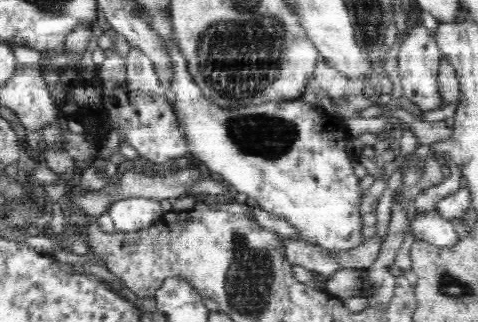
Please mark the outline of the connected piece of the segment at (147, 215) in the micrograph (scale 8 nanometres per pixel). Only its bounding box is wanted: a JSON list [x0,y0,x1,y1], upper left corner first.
[109,198,164,232]

